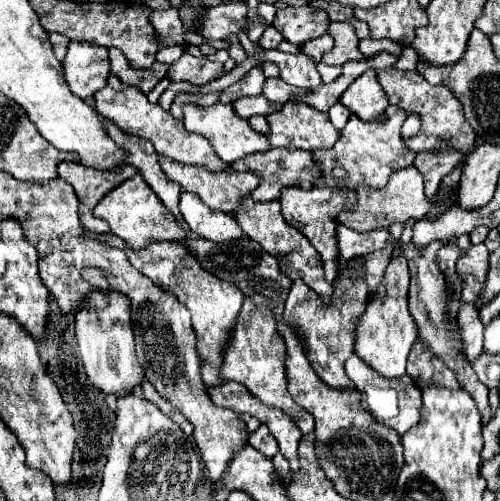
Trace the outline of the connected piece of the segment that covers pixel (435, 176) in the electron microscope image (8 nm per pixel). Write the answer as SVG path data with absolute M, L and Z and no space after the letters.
M452 147L436 149L436 151L422 151L416 155L414 165L424 175L428 197L432 197L438 191L446 173L452 173L452 169L456 169L456 163L460 163L460 157L462 157L462 153Z

